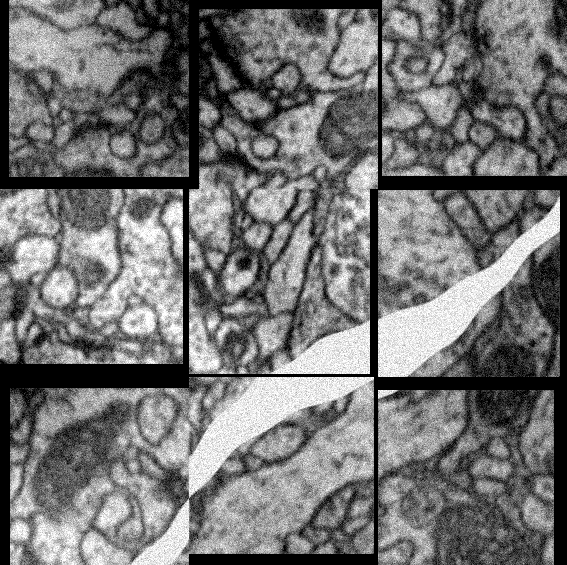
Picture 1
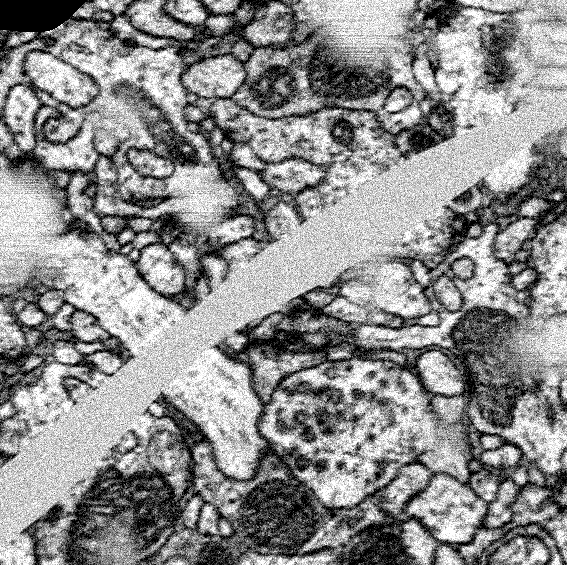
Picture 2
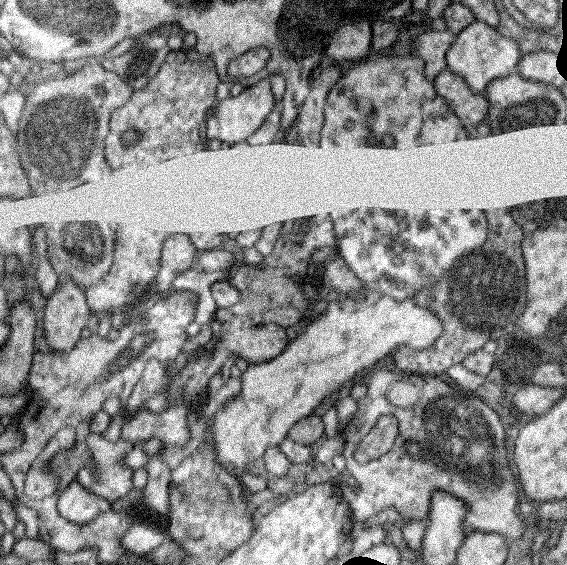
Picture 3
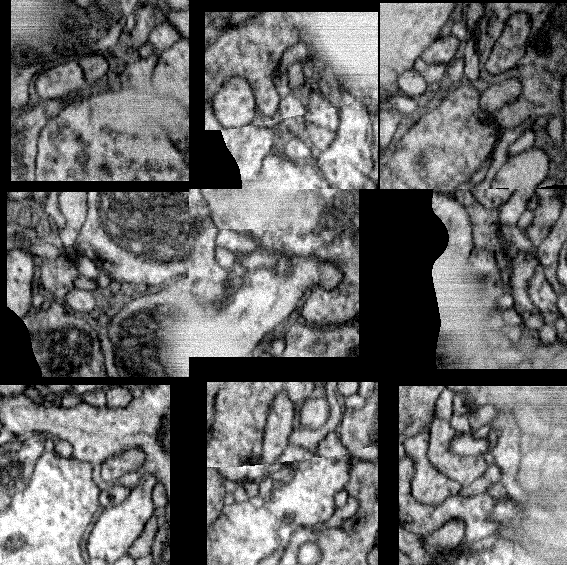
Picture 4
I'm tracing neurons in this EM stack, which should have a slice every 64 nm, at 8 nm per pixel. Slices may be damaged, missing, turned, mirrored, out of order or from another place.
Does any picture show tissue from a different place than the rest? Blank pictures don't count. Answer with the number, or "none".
none

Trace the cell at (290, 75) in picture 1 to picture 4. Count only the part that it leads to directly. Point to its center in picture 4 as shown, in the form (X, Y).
(118, 398)

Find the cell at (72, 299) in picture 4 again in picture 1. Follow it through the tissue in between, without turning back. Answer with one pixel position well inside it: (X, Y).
(37, 131)

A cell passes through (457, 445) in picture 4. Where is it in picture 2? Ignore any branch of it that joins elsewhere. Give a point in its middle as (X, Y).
(75, 194)

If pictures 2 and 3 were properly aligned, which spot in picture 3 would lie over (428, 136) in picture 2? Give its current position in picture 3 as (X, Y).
(135, 59)

